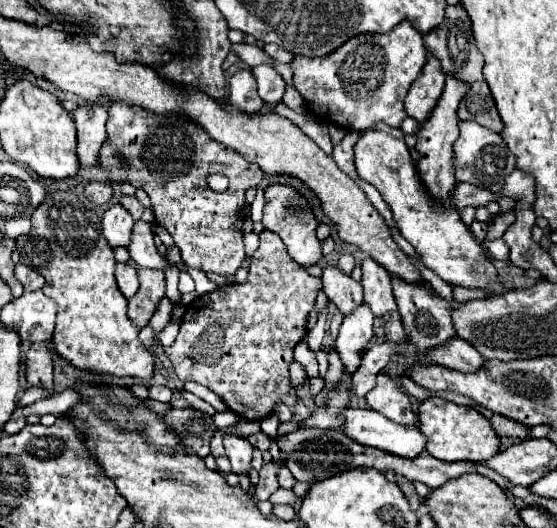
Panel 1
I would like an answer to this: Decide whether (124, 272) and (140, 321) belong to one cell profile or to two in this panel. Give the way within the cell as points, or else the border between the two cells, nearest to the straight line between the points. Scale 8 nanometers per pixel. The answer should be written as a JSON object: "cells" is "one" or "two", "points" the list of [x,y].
{"cells":"two","points":[[127,299],[132,298],[132,296],[135,296],[138,293],[139,278],[137,270]]}

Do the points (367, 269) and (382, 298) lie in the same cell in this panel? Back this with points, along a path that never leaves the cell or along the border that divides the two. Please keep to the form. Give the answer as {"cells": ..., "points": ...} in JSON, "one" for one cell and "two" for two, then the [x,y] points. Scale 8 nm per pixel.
{"cells":"one","points":[[380,288],[385,296]]}

